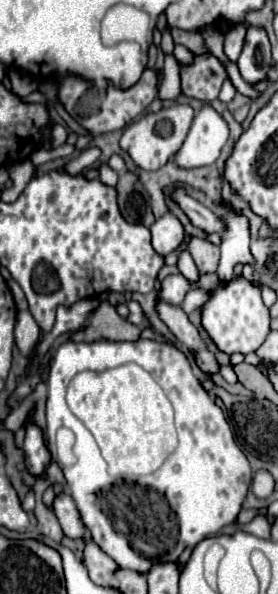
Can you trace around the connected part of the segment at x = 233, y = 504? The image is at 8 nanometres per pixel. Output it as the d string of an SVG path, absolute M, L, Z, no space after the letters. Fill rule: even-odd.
M96 340L62 344L54 354L48 372L46 432L50 448L54 448L56 430L62 426L70 428L76 436L72 448L76 462L62 468L68 492L74 498L80 518L94 542L120 568L148 572L158 562L176 562L186 546L196 546L202 538L214 536L222 528L236 522L252 480L250 464L244 452L236 446L222 408L206 392L202 382L192 372L188 358L176 346L156 340ZM128 362L136 362L146 372L156 376L156 382L176 410L180 444L154 474L136 476L136 486L132 486L132 490L118 490L118 480L108 474L106 462L100 456L92 434L70 412L66 404L66 388L82 370L104 372ZM168 532L170 544L166 544Z

